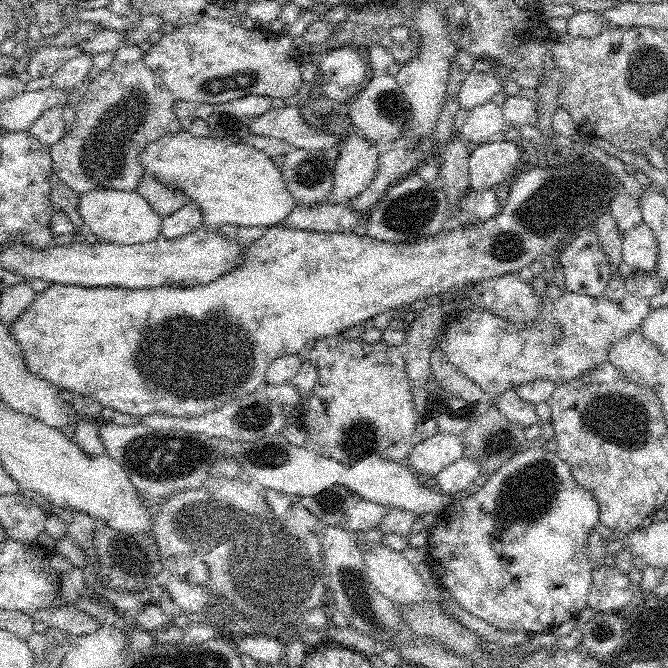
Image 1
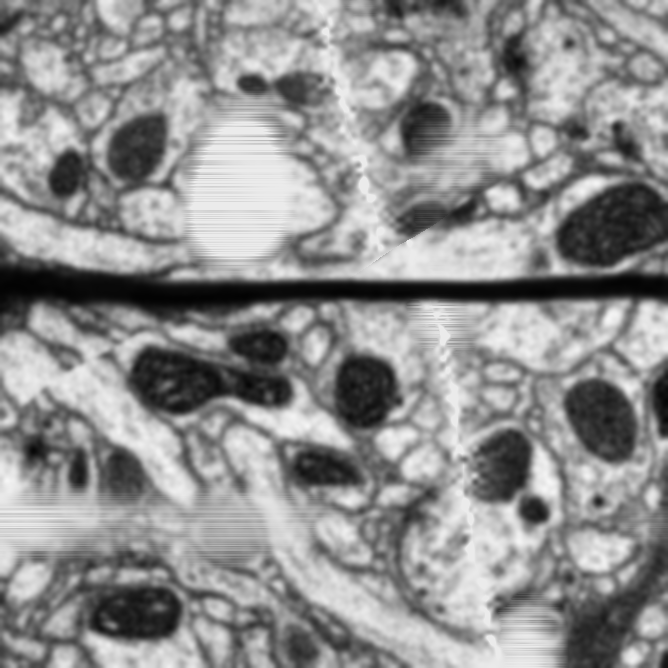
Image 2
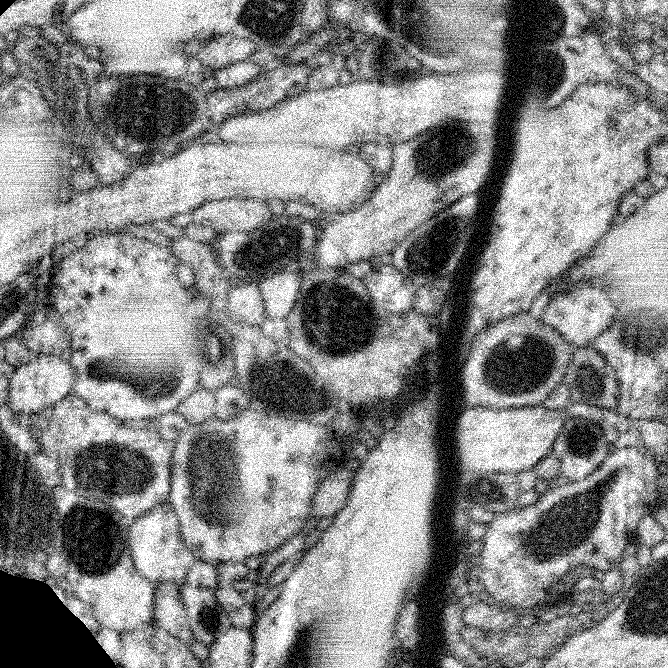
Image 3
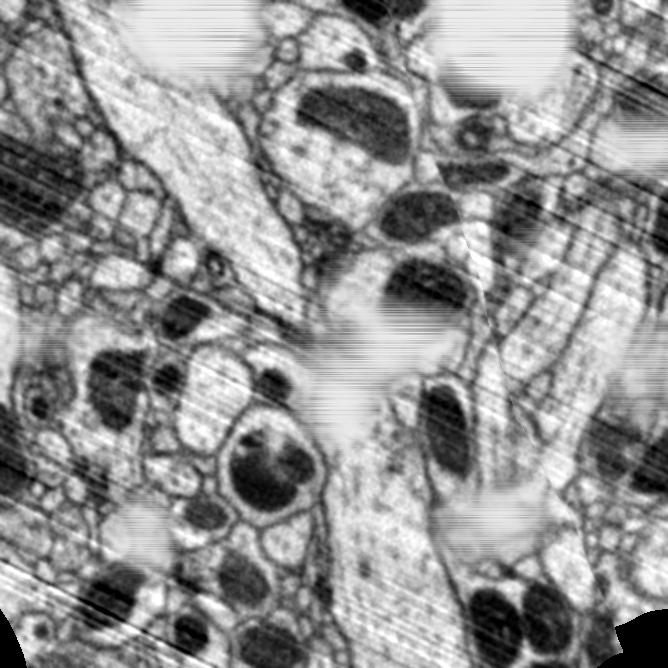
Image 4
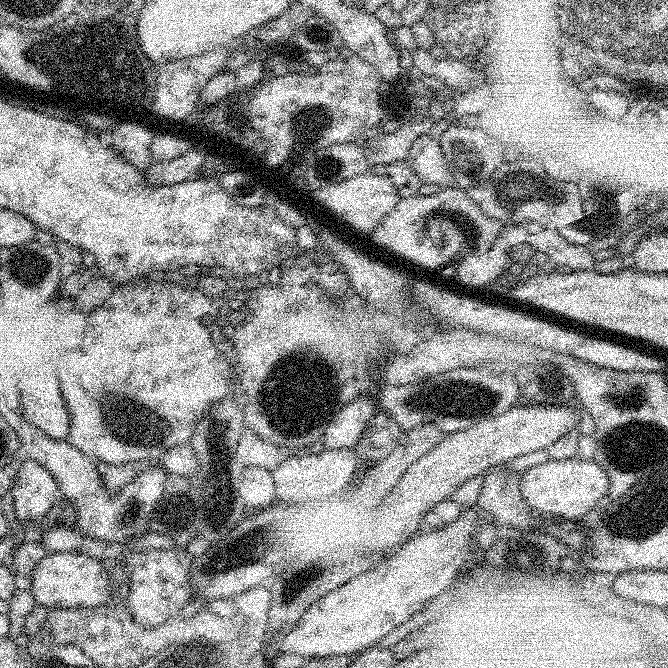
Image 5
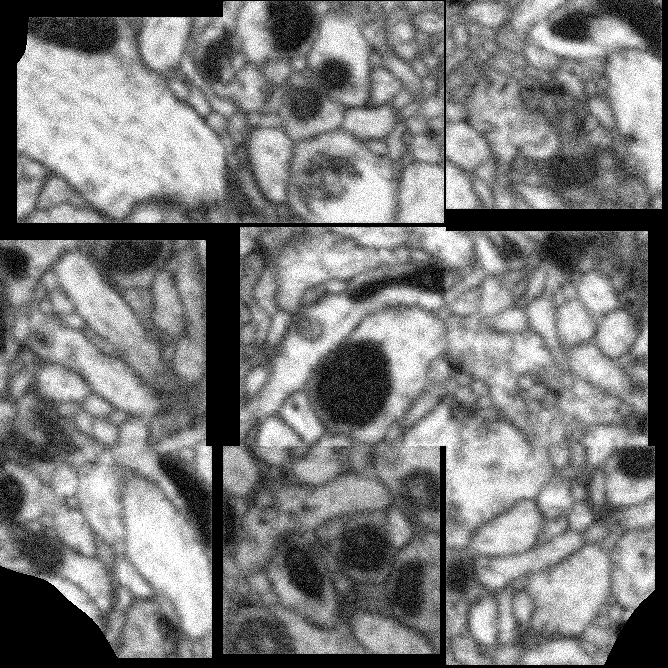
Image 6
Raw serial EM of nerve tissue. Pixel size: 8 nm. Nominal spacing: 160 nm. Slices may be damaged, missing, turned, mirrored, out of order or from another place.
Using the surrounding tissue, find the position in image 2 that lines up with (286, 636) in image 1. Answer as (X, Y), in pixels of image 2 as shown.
(228, 596)

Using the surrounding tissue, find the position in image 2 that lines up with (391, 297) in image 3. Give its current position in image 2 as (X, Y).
(319, 353)

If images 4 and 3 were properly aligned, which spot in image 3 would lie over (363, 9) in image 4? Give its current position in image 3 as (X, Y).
(109, 526)

